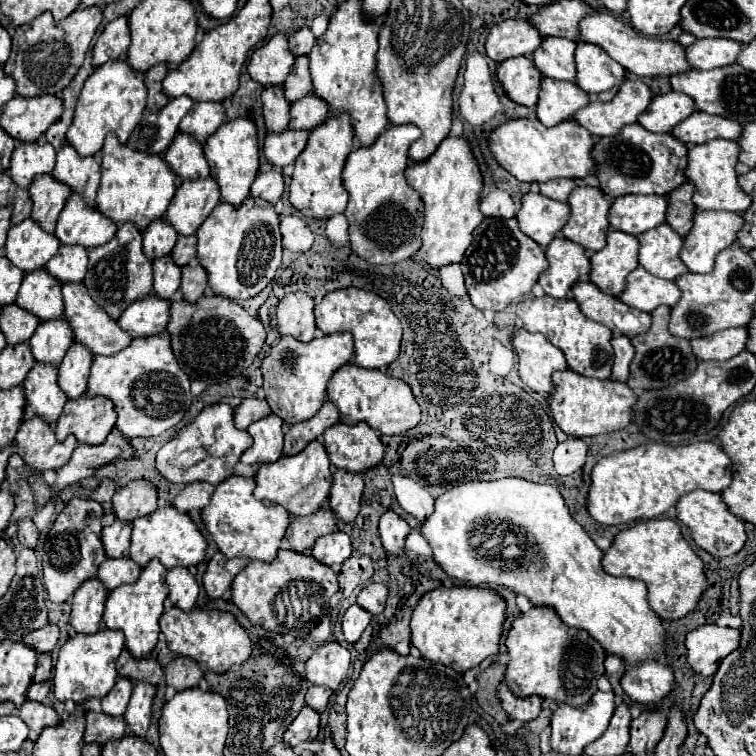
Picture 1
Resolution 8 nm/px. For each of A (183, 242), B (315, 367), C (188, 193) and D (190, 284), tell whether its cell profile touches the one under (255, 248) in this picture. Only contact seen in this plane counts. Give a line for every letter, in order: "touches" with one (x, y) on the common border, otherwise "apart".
A: touches (196, 247)
B: apart
C: touches (207, 217)
D: touches (204, 270)

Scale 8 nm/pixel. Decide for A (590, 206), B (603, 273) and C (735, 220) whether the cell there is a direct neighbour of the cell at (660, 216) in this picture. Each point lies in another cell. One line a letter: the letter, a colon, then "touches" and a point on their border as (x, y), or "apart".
A: touches (608, 214)
B: touches (624, 232)
C: apart

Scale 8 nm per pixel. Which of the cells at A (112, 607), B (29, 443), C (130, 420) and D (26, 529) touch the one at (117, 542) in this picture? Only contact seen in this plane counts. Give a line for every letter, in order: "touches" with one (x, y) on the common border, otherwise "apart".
A: apart
B: apart
C: apart
D: apart

